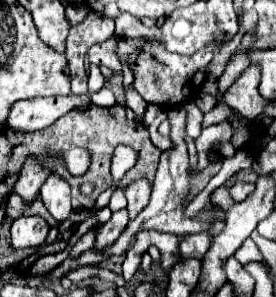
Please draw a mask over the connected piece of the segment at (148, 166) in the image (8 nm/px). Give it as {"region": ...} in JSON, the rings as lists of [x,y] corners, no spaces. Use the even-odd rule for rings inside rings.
{"region":[[[92,105],[88,111],[96,113],[96,115],[90,115],[86,119],[78,119],[78,111],[72,111],[72,115],[64,115],[60,117],[54,125],[50,125],[48,129],[42,129],[40,131],[40,147],[42,149],[68,149],[68,147],[82,147],[90,153],[90,167],[88,167],[88,173],[84,173],[84,177],[72,177],[68,175],[68,171],[60,165],[54,165],[54,173],[58,175],[64,175],[64,179],[70,183],[72,187],[72,207],[74,209],[90,209],[94,203],[96,203],[96,197],[106,191],[110,185],[112,185],[112,175],[110,175],[110,161],[112,161],[112,153],[114,153],[114,147],[120,145],[120,143],[128,143],[130,147],[134,147],[138,151],[138,163],[132,167],[130,171],[130,177],[124,177],[122,179],[122,189],[138,179],[148,179],[150,183],[154,183],[154,175],[156,175],[156,169],[158,169],[158,163],[160,163],[160,155],[162,151],[158,147],[152,145],[150,141],[150,135],[148,135],[148,129],[142,121],[128,121],[126,117],[122,119],[122,125],[120,125],[120,119],[110,113],[112,109],[102,109],[102,107],[96,107]],[[82,183],[92,183],[96,189],[94,189],[94,195],[92,197],[84,197],[80,195],[78,187]]]}

